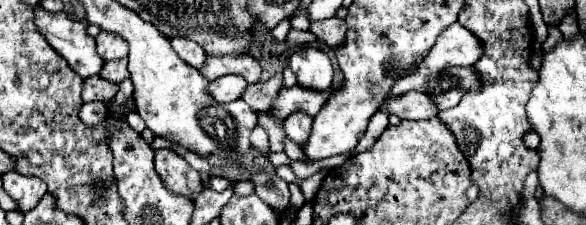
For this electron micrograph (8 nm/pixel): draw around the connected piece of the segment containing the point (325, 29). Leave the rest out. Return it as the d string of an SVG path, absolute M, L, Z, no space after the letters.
M334 16L334 18L328 18L328 20L312 22L312 24L310 24L310 30L318 36L320 42L324 42L324 44L328 44L332 50L336 50L336 48L344 42L342 26L346 26L346 22Z

